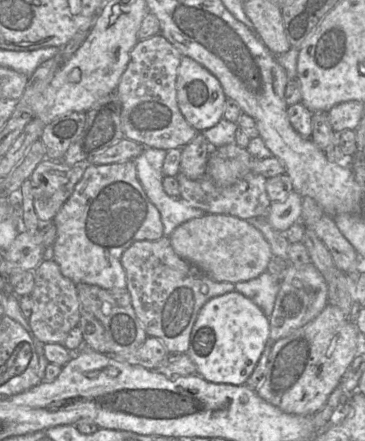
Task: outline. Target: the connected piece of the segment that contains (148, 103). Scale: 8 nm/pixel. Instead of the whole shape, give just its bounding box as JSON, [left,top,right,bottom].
[116,34,197,149]

